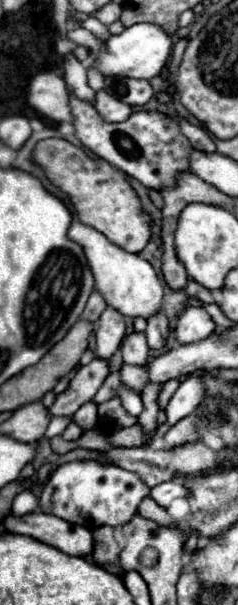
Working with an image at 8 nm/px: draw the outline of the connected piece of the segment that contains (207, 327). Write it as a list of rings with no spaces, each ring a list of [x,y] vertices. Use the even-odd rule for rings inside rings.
[[[187,306],[185,312],[177,318],[177,326],[173,330],[175,340],[179,344],[191,344],[207,338],[215,330],[215,322],[205,312],[203,306]]]

